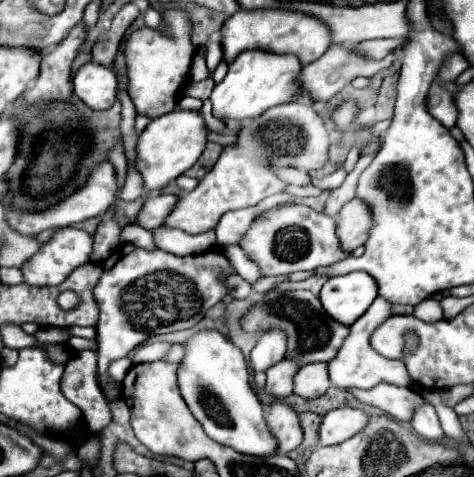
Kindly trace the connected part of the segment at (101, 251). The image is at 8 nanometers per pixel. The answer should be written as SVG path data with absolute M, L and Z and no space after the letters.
M112 204L104 214L102 214L102 222L98 224L96 228L96 234L94 234L94 244L92 244L92 258L90 262L94 264L102 264L110 252L118 247L118 234L120 234L120 226L112 220L114 216L114 210L116 210L118 204Z

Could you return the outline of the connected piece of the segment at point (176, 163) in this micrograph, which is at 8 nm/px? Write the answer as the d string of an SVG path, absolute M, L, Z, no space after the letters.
M176 108L170 114L154 118L146 126L146 130L138 136L138 142L136 142L134 168L142 176L144 192L158 194L164 186L168 186L172 180L182 176L202 154L204 144L206 144L206 132L208 132L208 128L206 128L200 112Z

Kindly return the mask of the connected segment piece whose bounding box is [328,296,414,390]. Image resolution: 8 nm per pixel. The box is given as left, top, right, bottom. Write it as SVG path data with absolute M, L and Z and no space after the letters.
M380 296L372 302L372 306L350 326L350 334L344 340L342 348L338 350L338 354L328 362L328 374L330 374L330 384L334 388L372 388L376 384L398 384L404 388L412 388L414 382L408 376L408 370L402 360L388 360L384 356L380 356L378 352L374 352L368 344L368 336L376 330L376 324L382 324L388 318L390 312L390 302L382 300Z

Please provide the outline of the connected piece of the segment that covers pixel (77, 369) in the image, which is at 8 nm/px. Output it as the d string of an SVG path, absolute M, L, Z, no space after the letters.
M82 350L78 358L68 360L60 383L63 395L84 412L92 432L100 432L112 422L110 402L100 390L96 374L96 352Z

